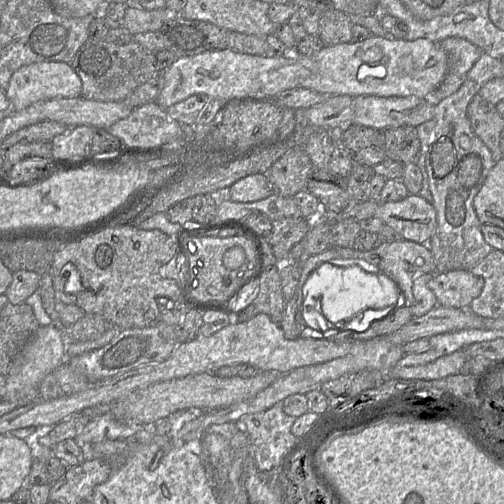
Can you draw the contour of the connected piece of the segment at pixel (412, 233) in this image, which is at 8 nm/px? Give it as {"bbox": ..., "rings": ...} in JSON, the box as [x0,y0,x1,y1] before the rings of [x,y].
{"bbox":[374,195,437,244],"rings":[[[419,195],[381,203],[374,217],[394,228],[405,240],[419,244],[427,244],[437,226],[435,207]]]}

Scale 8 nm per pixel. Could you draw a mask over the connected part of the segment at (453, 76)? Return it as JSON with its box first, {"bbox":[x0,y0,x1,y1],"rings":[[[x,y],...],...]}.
{"bbox":[430,37,482,101],"rings":[[[448,37],[438,45],[448,58],[448,70],[439,86],[433,91],[430,99],[440,101],[455,93],[464,82],[467,73],[482,55],[482,51],[471,42],[457,37]]]}

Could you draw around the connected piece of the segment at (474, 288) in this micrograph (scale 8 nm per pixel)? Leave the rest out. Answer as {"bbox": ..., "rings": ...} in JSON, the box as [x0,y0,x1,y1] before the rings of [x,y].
{"bbox":[429,270,483,309],"rings":[[[470,270],[437,272],[429,282],[438,305],[456,309],[469,309],[471,302],[481,294],[483,286],[483,278],[473,275]]]}

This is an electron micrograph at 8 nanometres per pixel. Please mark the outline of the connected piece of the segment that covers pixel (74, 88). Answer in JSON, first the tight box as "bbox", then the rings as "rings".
{"bbox":[5,62,81,111],"rings":[[[36,62],[22,66],[13,73],[5,94],[11,103],[11,110],[20,111],[40,101],[78,97],[81,90],[81,79],[71,64],[65,62]]]}

